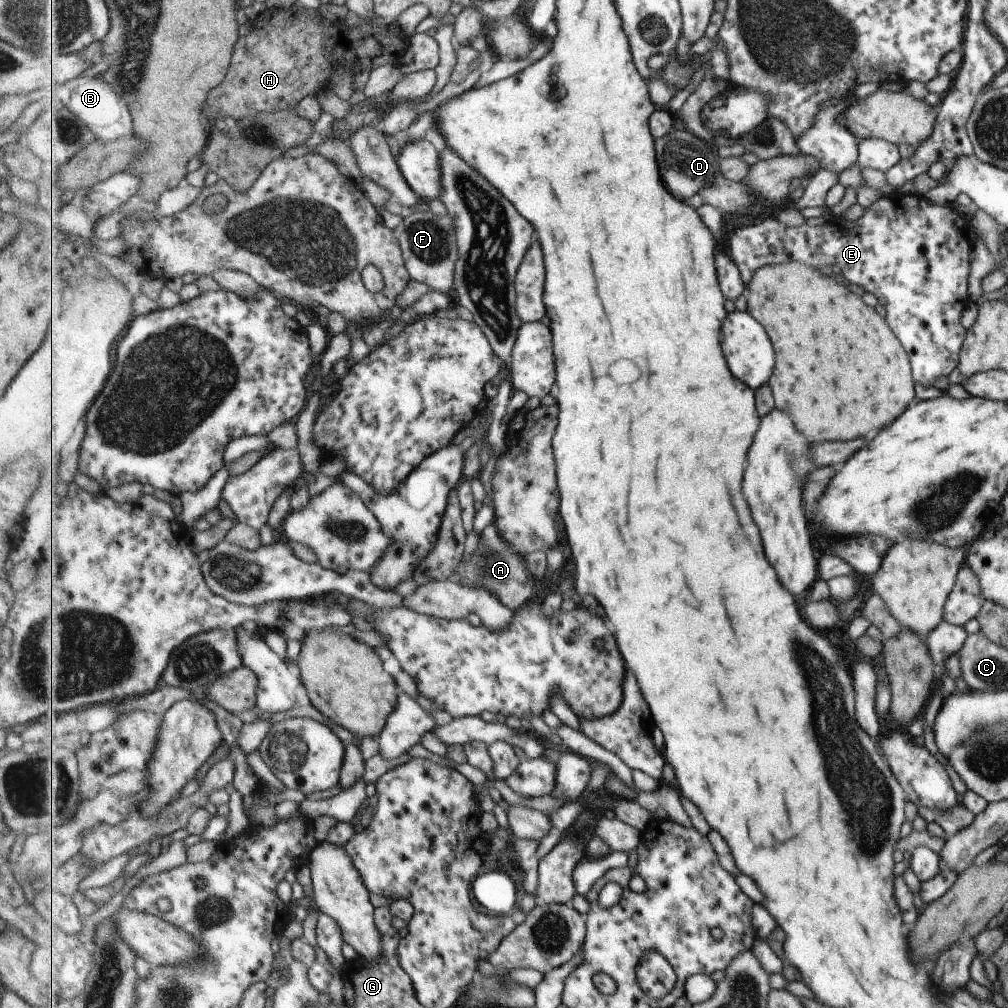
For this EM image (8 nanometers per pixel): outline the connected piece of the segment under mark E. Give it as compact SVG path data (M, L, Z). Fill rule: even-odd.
M884 193L864 210L861 218L854 221L836 218L818 227L809 224L789 227L771 216L763 218L759 224L738 228L731 234L728 244L747 288L761 267L799 261L813 268L821 268L824 264L832 266L842 280L853 282L873 294L878 304L885 308L885 322L908 356L912 379L915 383L931 386L938 376L948 376L958 363L965 336L959 318L970 302L967 294L968 254L975 241L975 232L969 221L952 212L950 205L931 204L918 194Z

